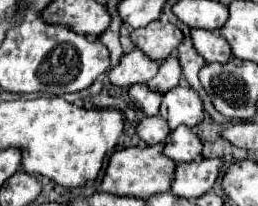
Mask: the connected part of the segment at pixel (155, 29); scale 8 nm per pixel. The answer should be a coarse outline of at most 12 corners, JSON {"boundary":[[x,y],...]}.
{"boundary":[[149,22],[131,32],[131,42],[153,62],[181,44],[173,24]]}

